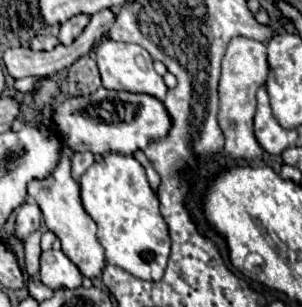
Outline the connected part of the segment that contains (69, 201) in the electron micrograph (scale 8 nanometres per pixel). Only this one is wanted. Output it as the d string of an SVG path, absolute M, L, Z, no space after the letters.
M62 146L60 160L56 168L42 180L32 180L27 187L27 195L34 198L42 210L44 223L62 240L62 252L80 268L88 278L98 278L104 268L104 250L96 238L96 222L88 216L80 198L80 184L72 176L72 150Z

